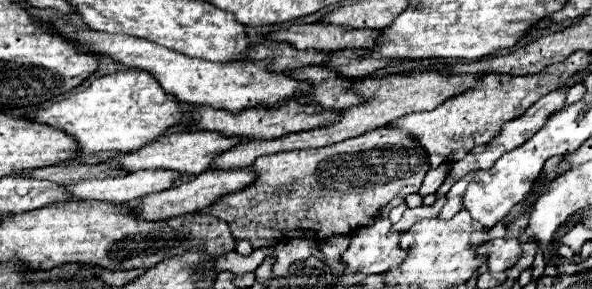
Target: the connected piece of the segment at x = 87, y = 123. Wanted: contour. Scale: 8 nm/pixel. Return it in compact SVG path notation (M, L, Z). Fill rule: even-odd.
M125 69L95 79L85 91L69 93L69 99L37 111L35 121L57 127L79 141L79 155L129 153L159 139L169 127L181 123L179 101L165 93L151 73Z

